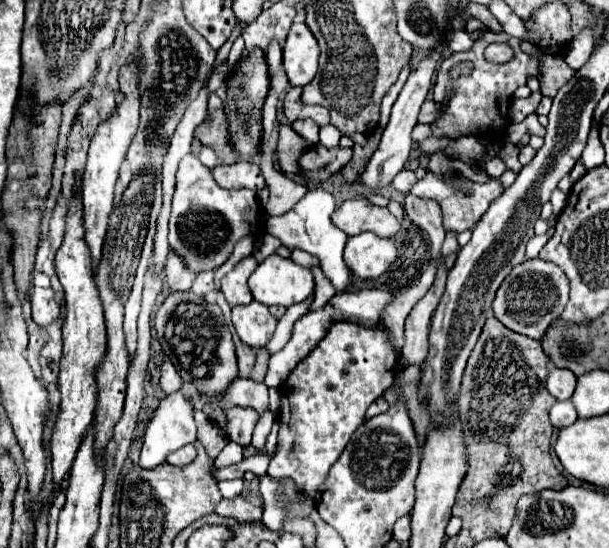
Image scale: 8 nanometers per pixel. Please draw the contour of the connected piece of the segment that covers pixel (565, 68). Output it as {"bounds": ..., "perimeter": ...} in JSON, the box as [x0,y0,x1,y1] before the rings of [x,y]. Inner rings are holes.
{"bounds":[540,58,574,98],"perimeter":[[[542,58],[542,78],[540,78],[540,90],[544,96],[554,98],[558,88],[562,88],[570,78],[574,76],[574,70],[564,62],[564,58]]]}

